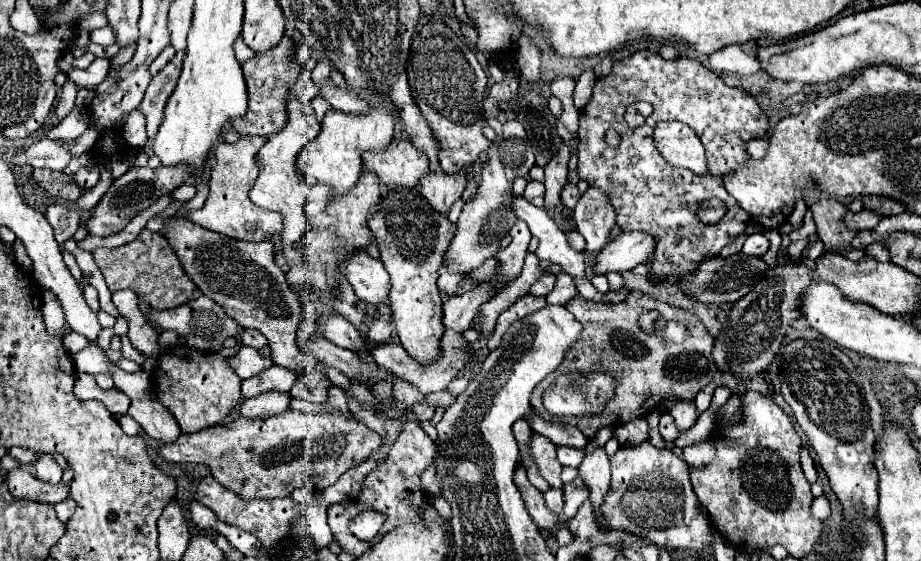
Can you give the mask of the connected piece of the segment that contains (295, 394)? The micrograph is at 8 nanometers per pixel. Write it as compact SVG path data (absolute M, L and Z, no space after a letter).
M166 220L164 236L178 254L184 272L190 280L212 300L216 300L224 312L244 328L260 330L272 350L272 360L278 366L286 366L298 374L292 388L292 398L304 398L310 402L322 402L332 382L316 368L316 358L306 356L296 346L296 330L300 324L298 296L288 288L282 268L274 262L274 246L270 242L242 242L230 240L218 232L200 228L186 220Z

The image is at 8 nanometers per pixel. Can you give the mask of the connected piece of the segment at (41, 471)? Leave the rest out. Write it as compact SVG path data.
M44 454L40 456L36 462L34 462L34 468L36 468L36 478L42 480L42 482L48 482L48 484L58 484L60 478L62 478L62 468L58 466L58 462Z

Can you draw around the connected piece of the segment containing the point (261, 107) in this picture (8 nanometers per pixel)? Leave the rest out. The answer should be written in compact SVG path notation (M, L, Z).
M284 36L282 44L278 48L272 48L270 52L258 52L252 60L242 64L246 86L248 86L248 114L242 120L234 120L234 128L240 134L258 134L258 136L270 136L286 124L286 92L296 86L298 74L302 70L300 64L292 62L294 54L294 42Z

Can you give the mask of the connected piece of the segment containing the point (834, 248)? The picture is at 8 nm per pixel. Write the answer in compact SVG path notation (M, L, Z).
M820 200L810 206L814 222L818 224L818 236L824 242L828 252L836 252L852 262L862 260L866 254L860 248L852 248L852 240L856 232L850 232L846 224L842 224L842 216L846 214L846 206L836 200Z

